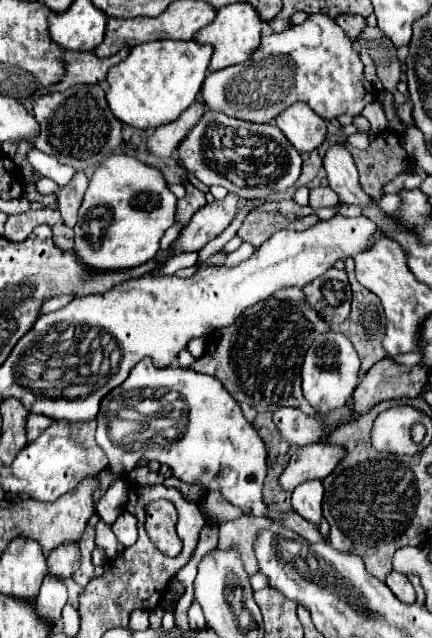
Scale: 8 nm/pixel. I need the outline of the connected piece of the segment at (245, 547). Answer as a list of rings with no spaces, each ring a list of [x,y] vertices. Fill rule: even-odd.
[[[238,517],[238,519],[226,521],[218,528],[218,547],[222,550],[235,549],[249,575],[258,572],[258,563],[254,557],[252,545],[256,541],[256,533],[270,525],[268,521],[270,521],[268,517],[260,517],[260,519]]]

